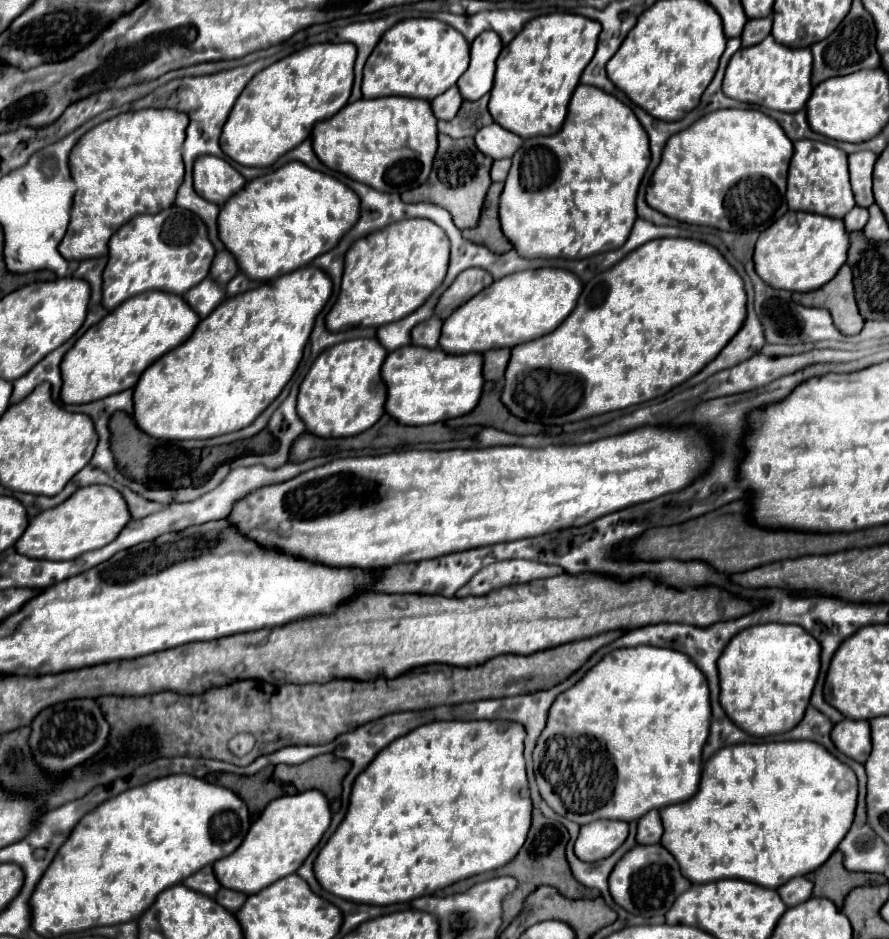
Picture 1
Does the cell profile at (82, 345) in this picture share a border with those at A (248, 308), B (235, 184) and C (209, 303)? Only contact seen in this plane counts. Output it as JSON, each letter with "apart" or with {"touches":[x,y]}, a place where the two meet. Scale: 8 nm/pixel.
{"A":{"touches":[166,353]},"B":"apart","C":{"touches":[190,307]}}

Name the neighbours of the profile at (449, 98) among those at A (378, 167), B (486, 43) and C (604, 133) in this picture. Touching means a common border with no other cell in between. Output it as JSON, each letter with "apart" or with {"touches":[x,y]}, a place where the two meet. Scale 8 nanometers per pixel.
{"A":{"touches":[432,111]},"B":{"touches":[459,92]},"C":"apart"}

